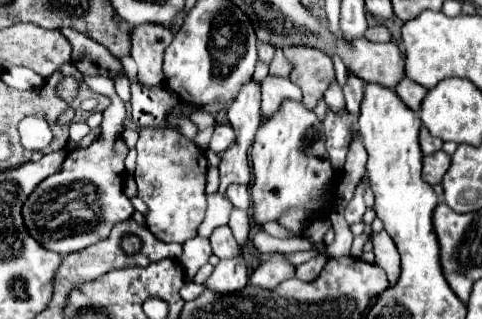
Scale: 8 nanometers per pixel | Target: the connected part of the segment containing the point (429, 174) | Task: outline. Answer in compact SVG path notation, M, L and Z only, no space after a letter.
M436 151L434 155L424 157L422 165L424 165L422 177L426 179L426 183L438 185L438 183L442 183L442 177L446 175L446 171L450 167L450 155L446 155L444 151Z

